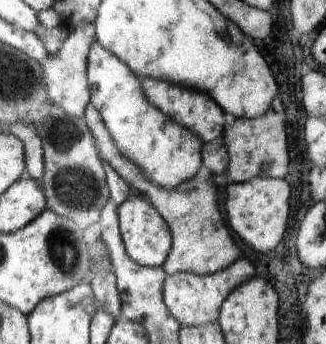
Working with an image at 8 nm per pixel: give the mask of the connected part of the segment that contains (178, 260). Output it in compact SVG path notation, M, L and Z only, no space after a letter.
M89 102L84 111L84 118L95 147L104 162L110 165L132 188L133 193L142 195L154 205L160 216L168 223L171 232L171 249L161 266L166 276L174 273L194 273L197 275L213 275L223 271L241 256L241 251L234 243L232 234L216 201L216 188L210 179L211 172L202 165L194 178L183 182L172 190L152 184L142 171L119 152L114 139L108 132L96 107Z

